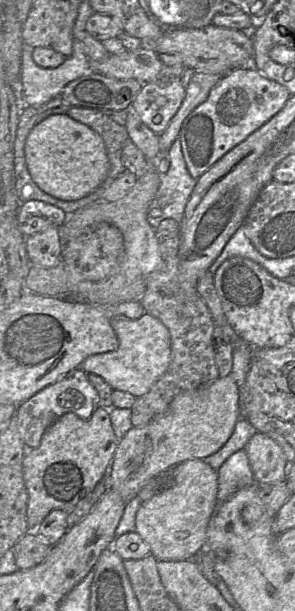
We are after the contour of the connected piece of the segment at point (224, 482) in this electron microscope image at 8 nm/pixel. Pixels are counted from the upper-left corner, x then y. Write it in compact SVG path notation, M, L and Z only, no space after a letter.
M244 449L231 454L217 470L217 473L218 491L216 503L208 522L210 531L213 529L215 517L223 502L239 489L256 482Z

